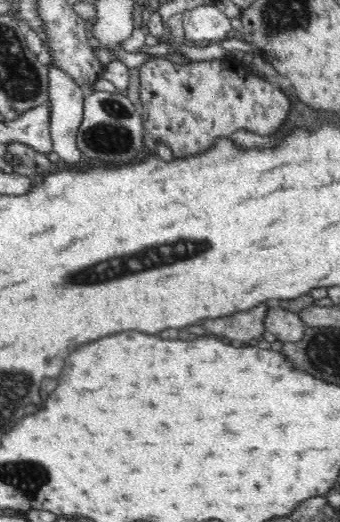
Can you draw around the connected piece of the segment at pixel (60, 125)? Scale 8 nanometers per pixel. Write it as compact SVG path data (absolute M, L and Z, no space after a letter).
M55 63L49 67L49 109L51 109L51 139L53 139L53 151L63 159L63 163L79 165L81 159L85 159L83 151L79 149L79 129L85 119L85 97L87 91L83 85L79 85L75 79L71 79L61 67L55 67Z

